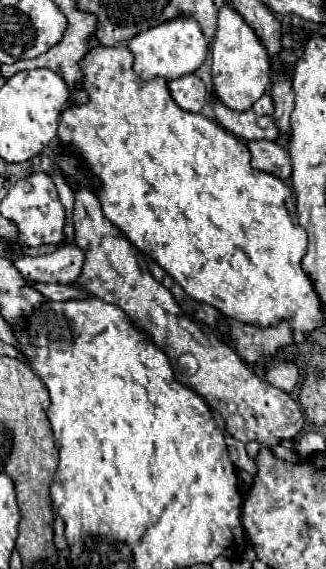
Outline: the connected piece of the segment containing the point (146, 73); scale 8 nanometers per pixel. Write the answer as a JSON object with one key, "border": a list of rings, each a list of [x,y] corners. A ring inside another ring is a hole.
{"border":[[[176,17],[158,27],[142,31],[142,33],[134,35],[132,39],[128,39],[126,47],[134,55],[134,71],[142,79],[164,77],[166,81],[194,73],[204,63],[206,51],[208,51],[208,45],[200,31],[200,25],[192,17]]]}

